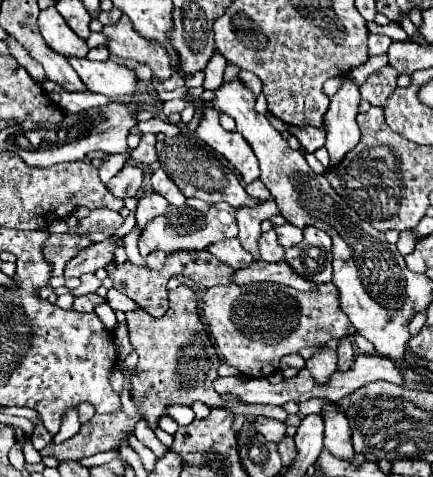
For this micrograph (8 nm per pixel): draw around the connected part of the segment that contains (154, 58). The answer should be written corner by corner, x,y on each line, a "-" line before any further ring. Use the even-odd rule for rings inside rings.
122,16
112,26
104,26
102,32
110,38
108,50
114,52
116,56
132,58
142,64
148,64
154,72
154,78
158,78
158,82
164,82
172,76
172,68
170,68
166,50
162,50
162,46
158,46
158,44
152,46
152,42
138,36
126,16

